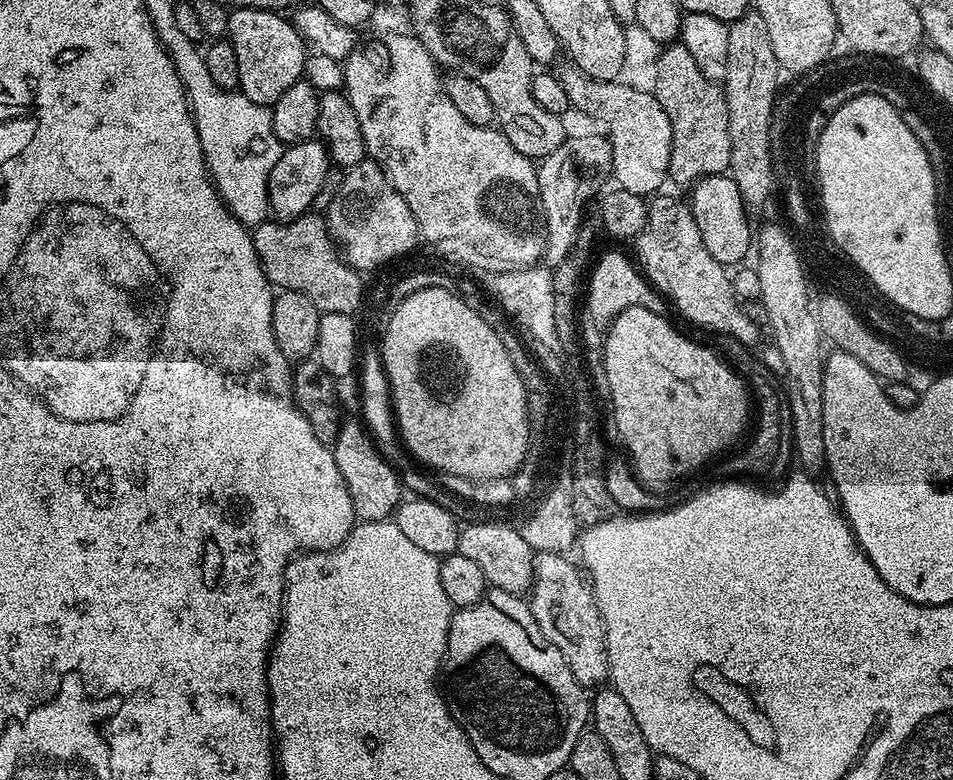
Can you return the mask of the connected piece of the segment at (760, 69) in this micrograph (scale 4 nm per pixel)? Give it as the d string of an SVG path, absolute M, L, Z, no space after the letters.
M754 10L745 12L743 16L738 17L737 20L733 20L728 24L728 37L730 38L730 51L726 58L726 74L722 81L722 87L724 89L724 97L728 100L728 121L730 122L730 175L732 180L738 186L738 190L742 194L745 205L747 205L749 209L755 210L755 208L757 208L760 210L765 207L763 198L765 192L768 192L769 187L767 132L764 132L764 130L767 127L768 108L773 95L772 88L775 79L775 65L777 63L776 55L774 54L774 46L770 46L770 33L766 30L766 22L762 22L762 14L758 14Z

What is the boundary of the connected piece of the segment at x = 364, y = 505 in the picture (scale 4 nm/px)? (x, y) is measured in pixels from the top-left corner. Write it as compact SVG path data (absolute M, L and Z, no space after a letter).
M359 422L341 423L340 432L332 444L339 473L351 496L353 515L361 522L387 521L396 511L404 494L398 473L377 450L375 441Z

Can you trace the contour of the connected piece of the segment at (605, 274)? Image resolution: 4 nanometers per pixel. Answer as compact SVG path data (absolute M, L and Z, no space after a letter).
M610 252L604 255L591 269L586 282L585 300L592 306L592 316L596 322L592 322L588 340L582 344L588 366L589 379L591 380L595 393L602 398L610 397L609 379L605 375L604 368L604 345L600 343L600 330L608 331L616 316L627 309L640 308L650 310L651 313L665 315L668 304L665 297L656 291L651 281L637 268L637 265L618 252Z

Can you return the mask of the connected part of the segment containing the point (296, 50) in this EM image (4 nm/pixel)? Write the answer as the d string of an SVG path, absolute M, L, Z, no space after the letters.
M232 8L229 11L226 39L234 46L234 54L238 58L239 91L243 92L246 98L250 98L250 102L258 102L265 106L276 104L278 98L282 98L282 94L286 94L286 90L290 90L290 86L294 86L294 82L303 77L306 41L295 23L284 16L287 15L266 8Z

